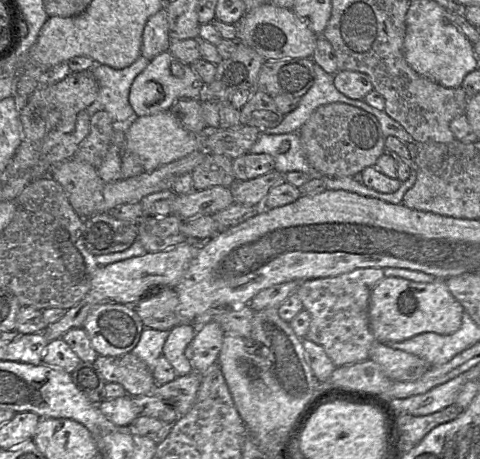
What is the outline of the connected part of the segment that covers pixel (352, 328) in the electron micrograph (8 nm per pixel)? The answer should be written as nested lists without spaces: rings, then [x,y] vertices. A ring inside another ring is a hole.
[[[359,268],[334,277],[315,278],[302,281],[296,293],[303,309],[311,316],[306,338],[320,345],[336,367],[351,365],[369,359],[369,352],[376,341],[369,323],[369,299],[374,287],[385,277],[382,268]]]

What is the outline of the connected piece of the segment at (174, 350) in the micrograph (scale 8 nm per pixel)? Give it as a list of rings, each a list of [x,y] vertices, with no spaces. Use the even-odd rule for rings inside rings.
[[[182,324],[169,331],[162,355],[168,359],[178,375],[185,375],[194,371],[191,360],[185,356],[185,350],[193,340],[197,328],[198,326],[193,324]]]

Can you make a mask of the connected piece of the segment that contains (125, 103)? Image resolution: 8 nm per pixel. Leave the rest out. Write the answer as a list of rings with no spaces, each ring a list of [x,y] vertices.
[[[141,55],[123,69],[101,64],[95,64],[90,69],[99,86],[96,108],[105,110],[116,125],[127,125],[135,117],[129,103],[130,88],[134,79],[149,62],[150,60]]]

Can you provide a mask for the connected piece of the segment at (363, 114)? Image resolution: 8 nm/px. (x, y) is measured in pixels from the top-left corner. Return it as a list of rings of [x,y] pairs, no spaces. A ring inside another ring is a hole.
[[[341,102],[319,106],[297,133],[311,166],[323,175],[333,178],[353,177],[365,168],[375,166],[377,160],[386,151],[386,137],[382,132],[379,121],[372,114]]]

